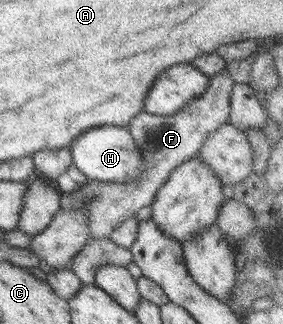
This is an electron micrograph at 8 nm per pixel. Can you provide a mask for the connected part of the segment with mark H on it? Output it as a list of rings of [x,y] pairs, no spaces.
[[[103,125],[85,130],[77,138],[73,138],[73,142],[68,149],[71,153],[72,165],[88,179],[99,182],[125,184],[125,182],[137,178],[141,168],[143,168],[141,153],[135,147],[135,143],[133,143],[126,127]]]

